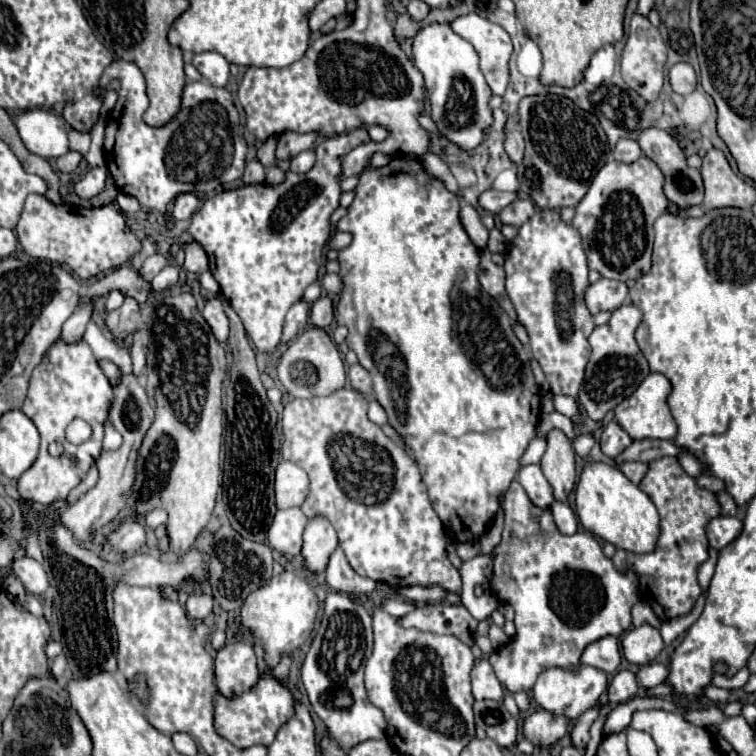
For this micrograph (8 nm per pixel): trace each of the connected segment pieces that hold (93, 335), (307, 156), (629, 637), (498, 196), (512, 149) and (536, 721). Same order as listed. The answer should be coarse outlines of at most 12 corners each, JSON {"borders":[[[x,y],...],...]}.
{"borders":[[[95,321],[87,323],[83,341],[97,359],[111,359],[131,373],[131,355],[107,339]],[[303,151],[291,159],[291,171],[307,173],[315,163],[315,153]],[[641,625],[623,635],[629,663],[647,665],[661,653],[655,627]],[[489,189],[479,205],[489,213],[499,213],[517,199],[517,193]],[[517,119],[507,121],[505,151],[521,163],[525,145]],[[539,709],[525,719],[523,735],[553,747],[567,735],[565,717]]]}

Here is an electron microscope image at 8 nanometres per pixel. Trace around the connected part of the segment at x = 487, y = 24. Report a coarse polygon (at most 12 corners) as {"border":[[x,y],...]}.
{"border":[[477,13],[451,27],[479,53],[491,93],[509,83],[509,33]]}

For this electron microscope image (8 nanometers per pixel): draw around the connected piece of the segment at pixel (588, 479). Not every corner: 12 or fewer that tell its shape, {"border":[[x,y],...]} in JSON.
{"border":[[589,463],[577,517],[605,543],[651,553],[659,513],[615,465]]}

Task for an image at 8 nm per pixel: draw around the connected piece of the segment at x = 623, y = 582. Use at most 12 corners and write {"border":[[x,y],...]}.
{"border":[[517,481],[491,587],[517,631],[489,655],[531,691],[623,635],[639,601],[591,533],[561,535]]}

